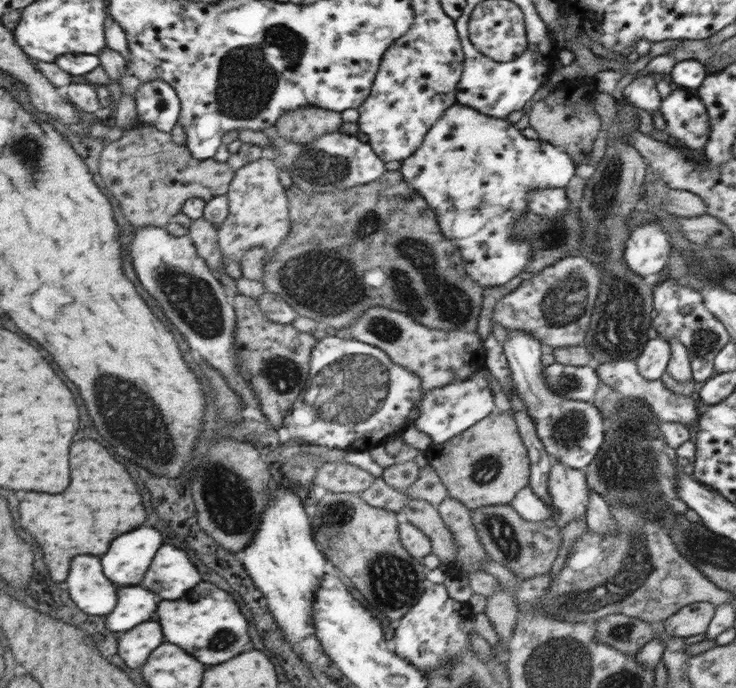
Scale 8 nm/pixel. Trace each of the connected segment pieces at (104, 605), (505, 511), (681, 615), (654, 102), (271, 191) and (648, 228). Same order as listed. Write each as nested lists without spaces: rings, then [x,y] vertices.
[[[78,556],[72,564],[70,574],[70,594],[78,606],[94,616],[112,614],[120,602],[118,584],[114,584],[102,566],[98,556]]]
[[[510,504],[480,506],[472,510],[478,538],[492,560],[506,565],[523,580],[550,572],[558,550],[562,546],[561,529],[554,518],[528,521]]]
[[[695,602],[668,617],[664,621],[664,629],[670,629],[673,634],[685,638],[706,633],[715,610],[716,605],[709,602]]]
[[[649,74],[632,80],[623,91],[624,98],[628,99],[638,108],[647,110],[650,114],[653,111],[660,111],[661,100],[656,89],[657,75]]]
[[[266,155],[236,171],[231,188],[225,193],[228,197],[228,217],[217,226],[219,248],[230,260],[241,262],[248,250],[260,246],[266,252],[263,260],[265,265],[268,258],[283,246],[291,232],[290,198],[278,179],[279,171],[274,159]]]
[[[644,223],[644,225],[634,228],[628,238],[627,246],[624,248],[624,263],[632,271],[636,271],[638,275],[647,279],[648,274],[656,274],[666,266],[668,254],[670,254],[670,242],[668,242],[666,234],[662,232],[660,225],[658,223]]]

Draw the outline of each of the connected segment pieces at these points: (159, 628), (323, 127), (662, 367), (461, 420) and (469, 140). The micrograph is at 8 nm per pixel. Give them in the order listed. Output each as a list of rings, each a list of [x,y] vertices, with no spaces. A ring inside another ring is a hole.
[[[148,622],[140,630],[132,630],[122,638],[120,654],[128,662],[127,666],[141,669],[156,648],[166,642],[164,626],[160,622]]]
[[[304,106],[284,114],[273,128],[277,135],[290,142],[308,145],[324,134],[340,132],[344,123],[343,115],[336,111]]]
[[[657,336],[644,346],[643,353],[635,361],[638,373],[646,380],[656,381],[662,378],[671,358],[671,346],[668,341]]]
[[[482,366],[481,369],[475,370],[471,376],[461,382],[454,382],[423,394],[415,428],[430,436],[434,443],[442,444],[452,437],[459,437],[460,434],[490,416],[496,411],[496,407],[494,392],[492,392],[490,380],[488,380],[488,372],[489,369]]]
[[[460,103],[444,112],[426,133],[418,150],[401,162],[404,181],[414,187],[431,205],[439,226],[448,238],[458,242],[467,272],[480,286],[503,286],[532,261],[534,249],[528,239],[514,235],[514,222],[529,214],[528,194],[544,188],[565,188],[572,180],[576,166],[566,151],[556,145],[542,144],[542,140],[524,138],[520,130],[508,120],[485,115],[474,107]]]

